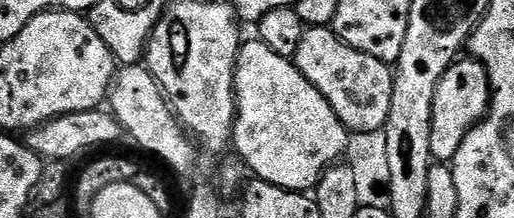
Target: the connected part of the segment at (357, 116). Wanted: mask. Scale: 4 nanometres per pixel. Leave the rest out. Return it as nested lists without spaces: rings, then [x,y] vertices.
[[[309,27],[302,33],[295,57],[296,68],[326,97],[349,132],[383,128],[390,113],[393,68],[343,43],[331,27]]]

